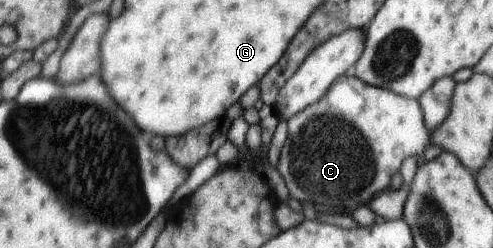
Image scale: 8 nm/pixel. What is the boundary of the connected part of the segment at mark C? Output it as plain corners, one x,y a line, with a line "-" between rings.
344,74
331,84
319,101
288,119
287,125
288,136
276,169
285,180
290,197
298,199
303,205
305,201
319,205
333,201
333,207
341,207
345,203
349,215
357,207
367,206
377,194
389,189
391,177
399,171
401,163
425,149
429,133
417,99
365,83
357,76
347,77

